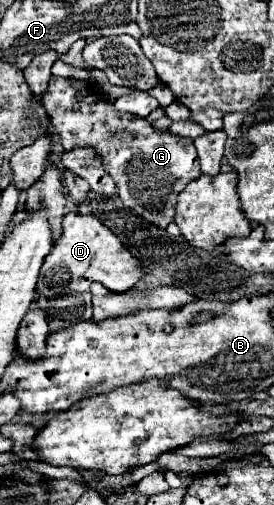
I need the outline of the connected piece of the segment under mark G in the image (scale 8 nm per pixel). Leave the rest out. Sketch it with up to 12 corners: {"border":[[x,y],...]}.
{"border":[[82,81],[42,105],[66,151],[94,147],[122,203],[166,229],[202,175],[190,137],[158,133]]}

